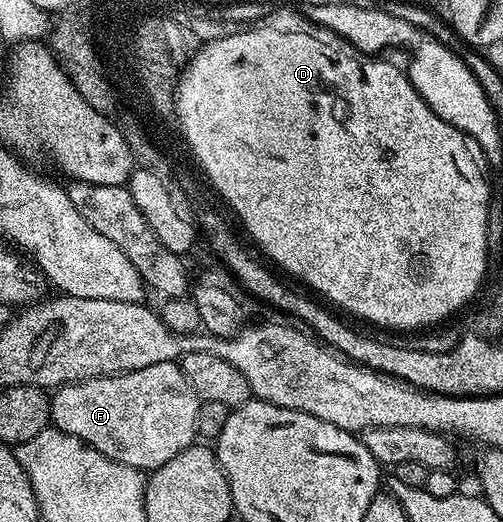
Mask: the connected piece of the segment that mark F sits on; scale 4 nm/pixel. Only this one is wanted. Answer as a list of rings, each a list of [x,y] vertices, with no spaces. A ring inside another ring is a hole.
[[[159,362],[121,376],[64,384],[51,396],[51,424],[123,466],[152,470],[198,439],[197,411],[201,406],[202,401],[189,385],[180,363]]]

